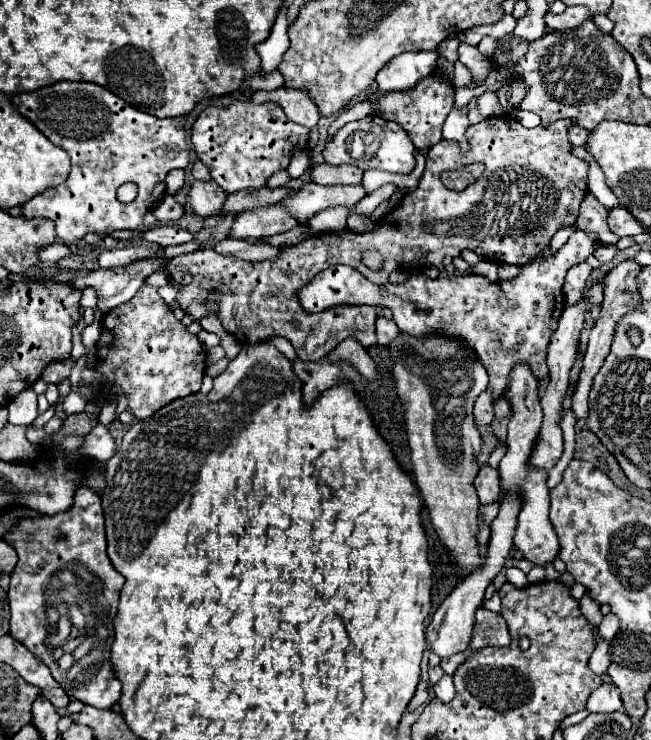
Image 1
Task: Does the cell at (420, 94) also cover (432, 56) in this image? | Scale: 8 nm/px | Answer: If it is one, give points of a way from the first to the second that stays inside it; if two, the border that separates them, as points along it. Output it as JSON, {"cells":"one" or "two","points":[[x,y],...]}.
{"cells":"two","points":[[377,91],[383,95],[408,91],[436,70]]}

